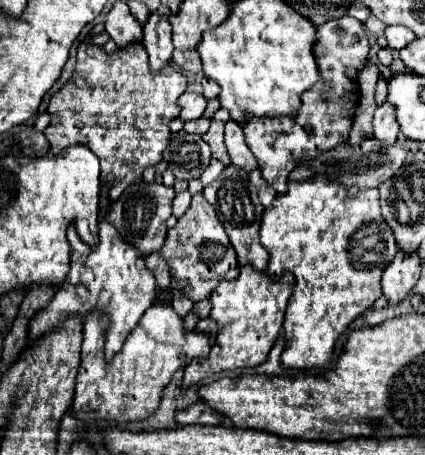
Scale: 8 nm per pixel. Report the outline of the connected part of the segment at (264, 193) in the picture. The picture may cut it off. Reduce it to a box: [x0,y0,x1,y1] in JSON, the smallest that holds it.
[251,169,277,207]

